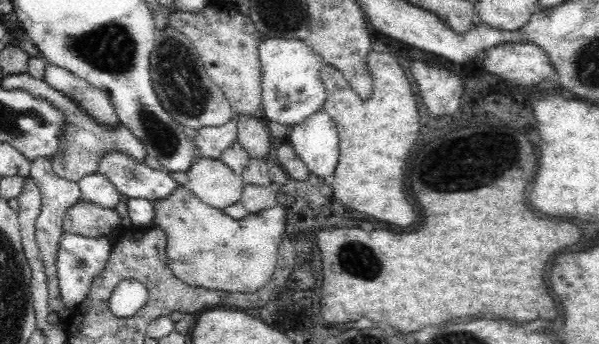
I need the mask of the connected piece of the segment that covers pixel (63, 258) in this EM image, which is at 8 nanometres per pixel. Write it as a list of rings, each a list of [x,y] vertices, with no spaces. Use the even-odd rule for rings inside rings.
[[[66,232],[62,234],[58,243],[56,266],[61,297],[68,308],[74,310],[86,298],[94,277],[107,265],[112,247],[108,237],[88,238]]]

